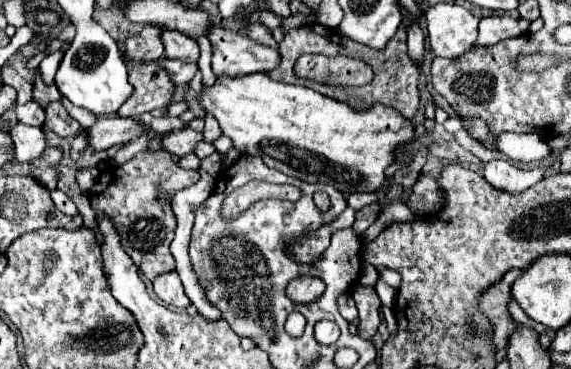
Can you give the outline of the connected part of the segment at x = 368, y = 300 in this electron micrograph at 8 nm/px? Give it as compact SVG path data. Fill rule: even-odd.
M359 284L353 294L355 294L357 310L359 310L358 333L361 338L373 338L373 334L377 332L377 326L379 326L381 300L371 286L363 286L363 284Z

